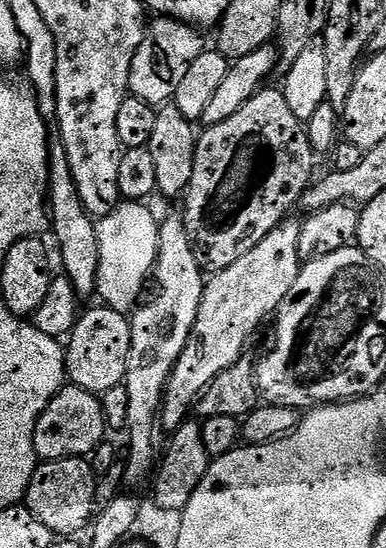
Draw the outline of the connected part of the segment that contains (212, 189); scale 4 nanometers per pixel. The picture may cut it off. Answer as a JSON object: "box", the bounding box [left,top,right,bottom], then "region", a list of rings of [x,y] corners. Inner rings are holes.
{"box":[181,87,317,274],"region":[[[279,87],[260,89],[249,103],[245,103],[245,107],[241,107],[241,111],[225,119],[225,123],[208,125],[198,134],[193,179],[189,179],[189,187],[181,201],[181,216],[191,240],[193,255],[197,255],[197,263],[204,274],[225,271],[225,267],[237,263],[241,255],[253,251],[253,247],[257,247],[269,231],[288,220],[290,213],[287,212],[302,202],[303,192],[316,176],[315,161],[317,154],[309,143],[306,124],[293,115]]]}

